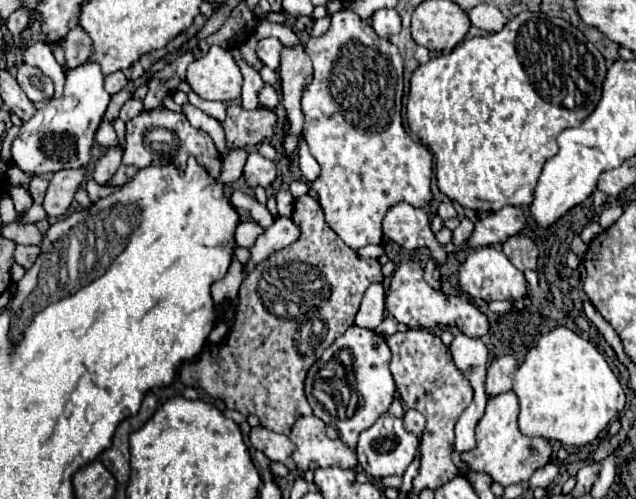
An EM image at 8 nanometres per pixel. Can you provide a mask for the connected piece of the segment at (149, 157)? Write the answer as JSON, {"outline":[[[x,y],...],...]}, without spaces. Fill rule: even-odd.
{"outline":[[[165,108],[143,110],[137,118],[127,122],[123,162],[121,162],[119,170],[115,172],[115,176],[109,178],[107,186],[123,186],[125,182],[129,182],[129,178],[133,178],[133,174],[137,174],[137,170],[145,168],[149,164],[161,166],[167,162],[175,162],[177,166],[185,166],[189,156],[195,156],[199,160],[199,164],[205,170],[209,170],[211,174],[215,174],[215,176],[221,174],[221,156],[207,132],[193,128],[187,122],[187,118],[179,112],[171,112]]]}

